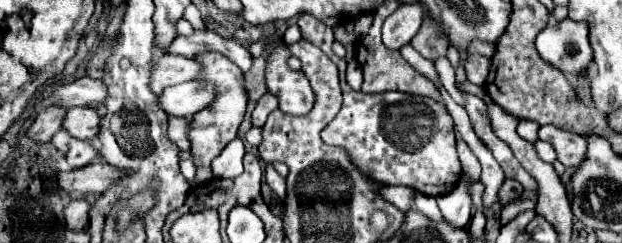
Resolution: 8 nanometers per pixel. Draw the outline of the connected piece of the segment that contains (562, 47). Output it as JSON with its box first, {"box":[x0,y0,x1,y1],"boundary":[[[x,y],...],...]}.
{"box":[536,21,594,75],"boundary":[[[550,21],[548,27],[536,37],[536,49],[546,63],[572,75],[588,71],[594,59],[586,21]]]}

